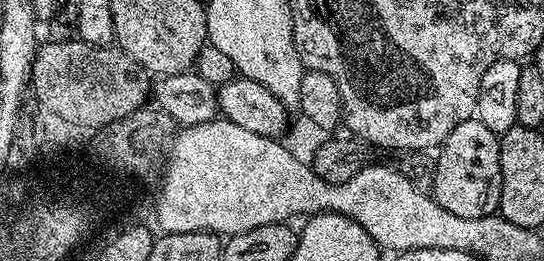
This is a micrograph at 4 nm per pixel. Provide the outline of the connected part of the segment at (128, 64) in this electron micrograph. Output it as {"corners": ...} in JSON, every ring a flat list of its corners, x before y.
{"corners":[[79,40,45,42,45,46,43,43,36,52,30,90,36,93,36,106,43,103,44,107,55,110,69,126,85,126,89,132,99,132,149,101,149,75,123,50,112,46,91,46]]}

